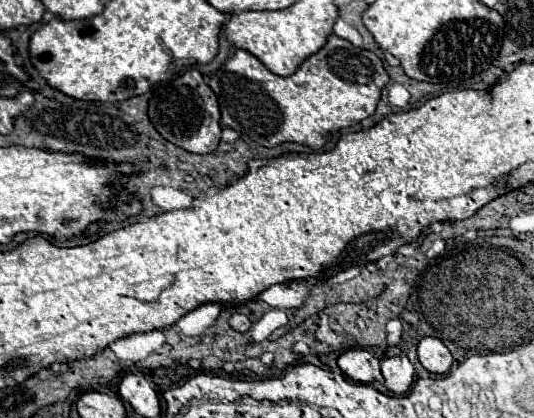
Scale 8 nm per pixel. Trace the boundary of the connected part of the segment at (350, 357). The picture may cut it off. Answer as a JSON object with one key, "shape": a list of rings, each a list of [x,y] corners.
{"shape":[[[350,349],[338,357],[338,367],[346,377],[366,385],[378,385],[384,381],[380,375],[378,359],[366,349]]]}

